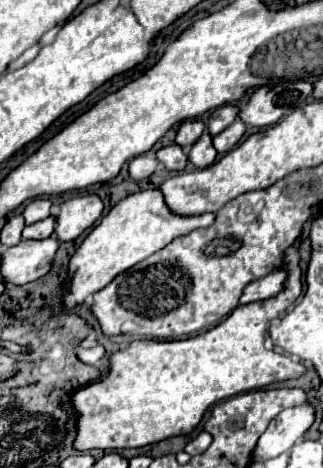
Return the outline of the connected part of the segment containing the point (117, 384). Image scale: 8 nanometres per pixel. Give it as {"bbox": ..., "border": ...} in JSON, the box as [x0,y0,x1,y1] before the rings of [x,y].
{"bbox":[70,246,306,452],"border":[[[296,246],[286,250],[284,268],[288,270],[288,280],[284,284],[284,290],[276,298],[238,306],[226,320],[222,320],[216,328],[204,334],[190,336],[184,340],[134,340],[128,348],[112,354],[108,376],[84,386],[70,398],[72,408],[78,414],[76,420],[78,433],[74,440],[74,448],[80,452],[94,448],[100,450],[142,448],[146,444],[154,444],[172,436],[190,434],[202,420],[204,412],[216,402],[304,374],[306,368],[300,362],[292,360],[290,356],[282,356],[264,348],[264,332],[270,318],[276,318],[280,312],[284,312],[302,292]]]}

